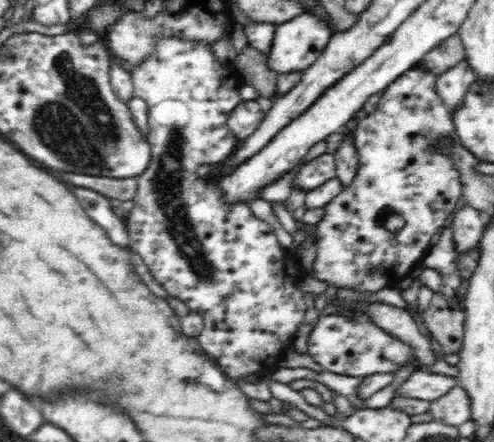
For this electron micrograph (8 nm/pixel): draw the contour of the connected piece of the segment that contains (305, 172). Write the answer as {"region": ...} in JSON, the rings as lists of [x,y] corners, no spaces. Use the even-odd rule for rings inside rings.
{"region":[[[324,153],[303,165],[293,180],[294,189],[308,193],[333,178],[336,178],[336,160],[332,154]]]}

